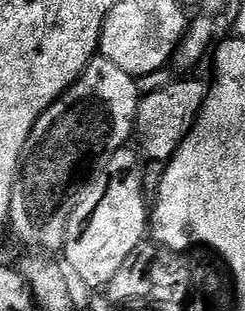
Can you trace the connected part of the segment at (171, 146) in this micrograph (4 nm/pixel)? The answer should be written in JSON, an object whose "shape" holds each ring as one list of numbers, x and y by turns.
{"shape":[[176,79,167,89,145,94,138,102,138,114,134,117,133,136,136,141,138,137,137,148,143,154,146,152,154,161,169,161,182,145,182,140,190,134,194,122,198,120,207,92,208,85,205,80,202,82]]}

